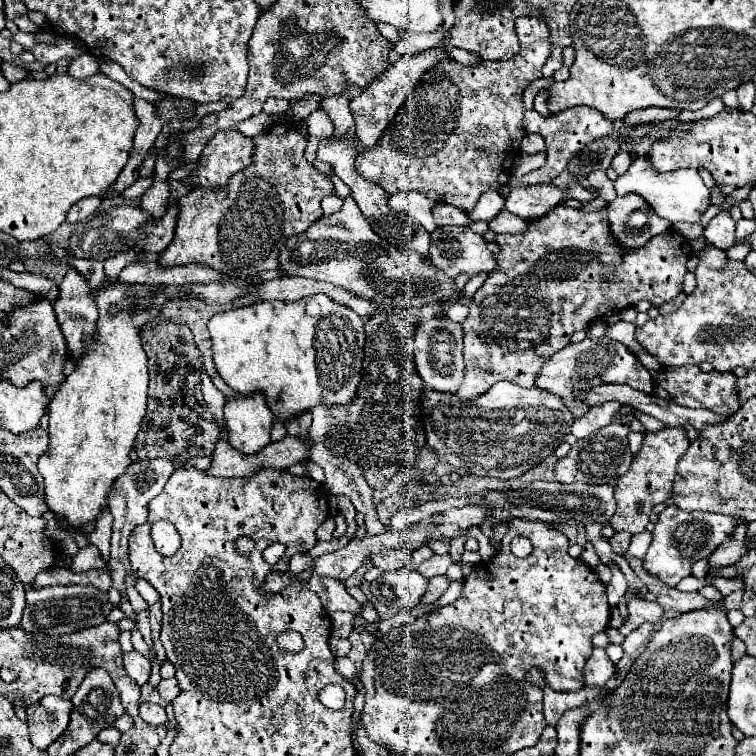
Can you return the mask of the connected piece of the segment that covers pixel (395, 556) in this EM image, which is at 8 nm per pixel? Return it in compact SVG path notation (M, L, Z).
M384 549L384 551L376 553L376 555L370 555L372 565L380 567L380 569L386 569L386 571L404 567L408 563L408 559L410 559L410 553L398 551L398 549Z

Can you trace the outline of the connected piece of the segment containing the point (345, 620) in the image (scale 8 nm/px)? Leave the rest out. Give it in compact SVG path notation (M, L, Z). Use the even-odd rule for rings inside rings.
M350 611L334 612L330 614L331 618L331 637L348 637L354 627L356 613Z

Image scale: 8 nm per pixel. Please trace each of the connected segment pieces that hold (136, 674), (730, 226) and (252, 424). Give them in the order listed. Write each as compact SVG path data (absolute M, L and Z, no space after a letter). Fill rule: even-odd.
M130 651L124 655L124 667L128 677L132 677L138 685L144 685L148 681L150 675L150 661L146 655L138 653L138 651Z
M722 211L718 213L716 217L712 217L712 221L706 225L704 229L704 237L714 245L714 247L720 247L720 249L728 249L734 245L734 221L730 217L728 211Z
M264 393L236 395L226 399L224 417L228 441L242 453L256 453L270 443L274 413L266 405Z

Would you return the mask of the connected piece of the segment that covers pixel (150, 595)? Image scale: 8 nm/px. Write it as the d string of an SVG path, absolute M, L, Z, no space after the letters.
M136 579L136 583L134 583L134 587L136 587L136 591L142 595L142 599L148 603L148 605L154 605L160 597L158 597L158 591L148 583L148 581L144 581L144 579Z

